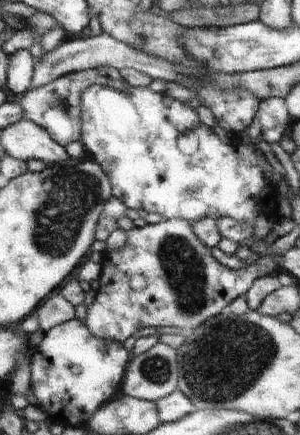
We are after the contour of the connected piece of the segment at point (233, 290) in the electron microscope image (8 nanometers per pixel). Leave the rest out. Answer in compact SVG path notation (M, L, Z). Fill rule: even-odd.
M171 218L162 220L160 223L153 225L146 225L145 227L135 227L134 229L126 232L127 242L124 248L119 250L110 250L104 252L104 258L101 261L101 273L97 282L95 284L96 294L94 301L87 306L87 316L85 325L89 327L92 334L96 335L98 338L124 342L126 338L130 338L139 328L146 326L154 326L154 328L180 328L180 330L194 330L198 326L202 325L209 318L218 317L220 314L225 313L224 308L232 302L240 294L244 294L251 287L254 280L266 276L266 274L272 274L275 268L277 268L277 262L268 257L258 256L256 262L249 264L245 269L234 270L230 267L225 267L221 262L218 262L217 258L214 258L213 250L211 248L206 248L205 243L201 241L194 234L193 227L186 219L181 218Z

